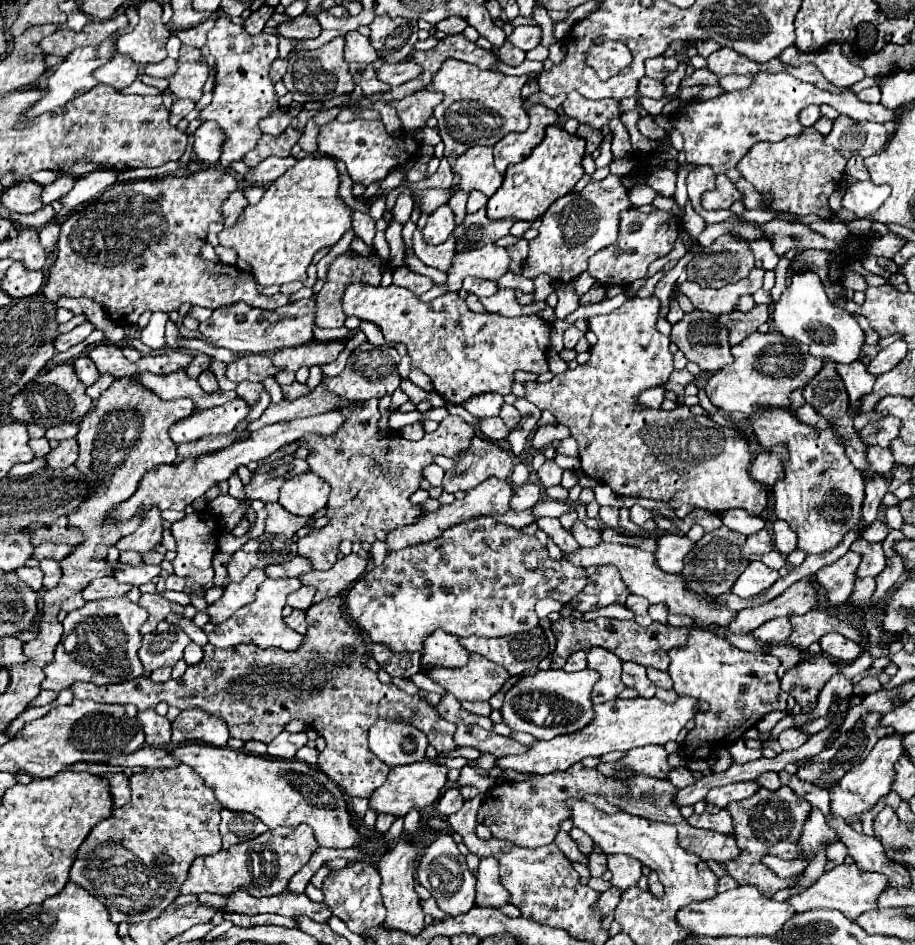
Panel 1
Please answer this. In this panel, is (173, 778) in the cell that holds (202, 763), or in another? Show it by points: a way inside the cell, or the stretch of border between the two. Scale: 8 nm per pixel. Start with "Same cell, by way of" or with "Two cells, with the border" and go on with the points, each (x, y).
Two cells, with the border (182, 764), (189, 765), (190, 768), (199, 773), (202, 780), (205, 780), (205, 785), (213, 788), (217, 799), (224, 808)

